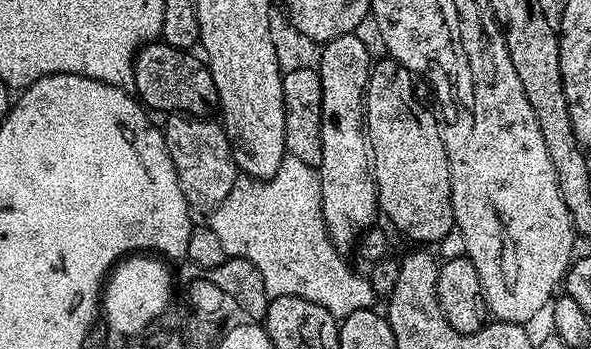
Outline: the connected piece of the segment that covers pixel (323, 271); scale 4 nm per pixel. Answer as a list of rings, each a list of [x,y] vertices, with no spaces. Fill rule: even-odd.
[[[286,156],[285,162],[271,179],[255,181],[252,177],[238,176],[237,182],[231,187],[231,195],[223,199],[215,212],[208,214],[207,224],[211,231],[215,231],[219,243],[223,243],[226,257],[247,259],[247,263],[255,263],[255,267],[259,267],[259,275],[263,275],[263,287],[267,287],[270,299],[307,299],[311,303],[319,303],[319,307],[338,319],[351,315],[351,311],[374,308],[375,296],[371,283],[345,262],[346,254],[336,249],[329,237],[321,206],[321,174],[314,166]]]

